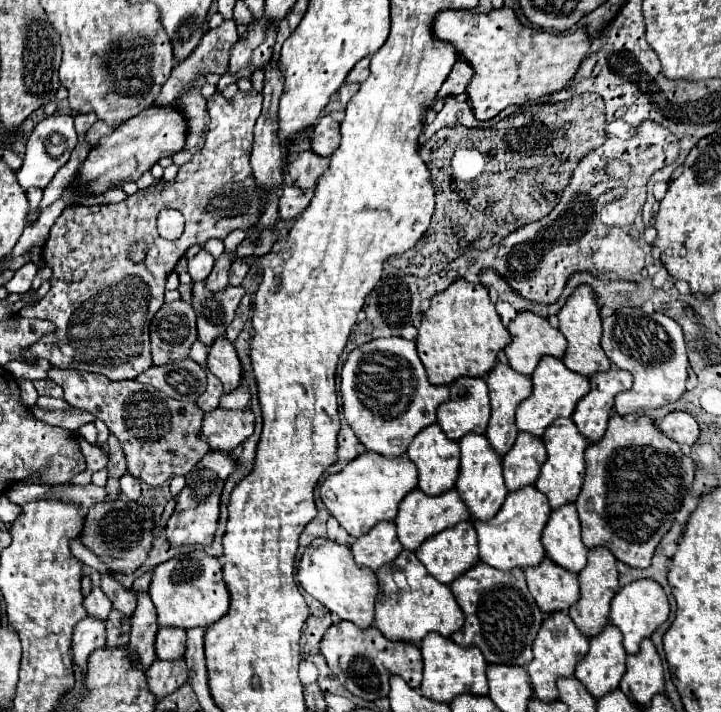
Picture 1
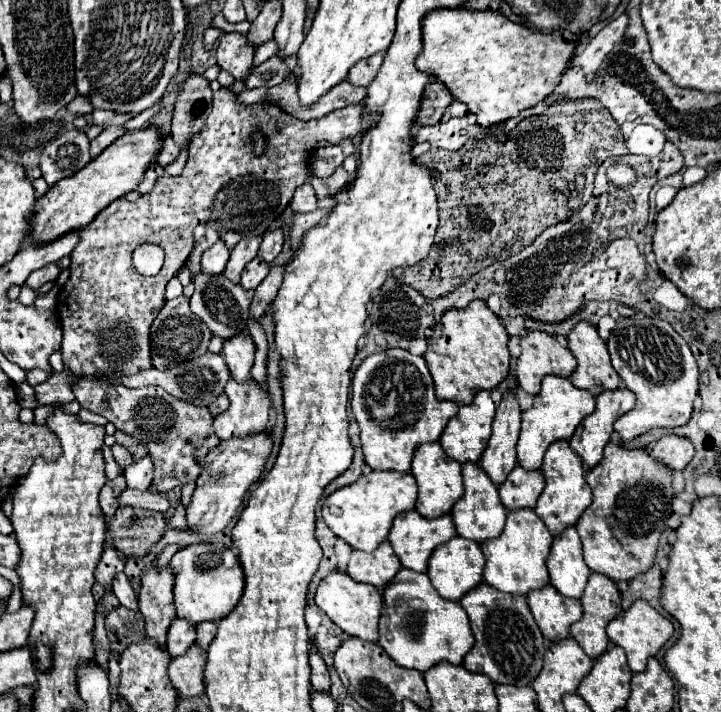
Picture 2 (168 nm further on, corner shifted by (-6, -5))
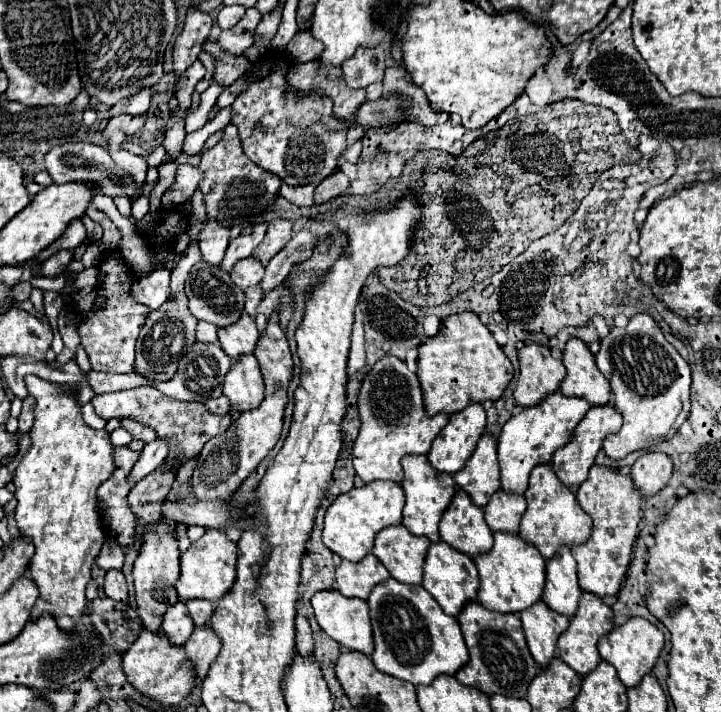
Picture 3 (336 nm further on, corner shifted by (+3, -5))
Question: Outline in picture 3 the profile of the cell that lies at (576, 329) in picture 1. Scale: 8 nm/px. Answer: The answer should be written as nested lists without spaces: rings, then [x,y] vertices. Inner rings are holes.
[[[571,338],[563,352],[563,364],[567,368],[567,376],[559,388],[563,396],[583,398],[591,406],[609,404],[609,380],[599,372],[587,344],[583,344],[579,338]]]

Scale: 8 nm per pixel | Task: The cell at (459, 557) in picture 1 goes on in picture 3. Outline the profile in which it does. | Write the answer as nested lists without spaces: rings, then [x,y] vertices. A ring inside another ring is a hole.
[[[437,542],[429,546],[427,560],[423,566],[423,584],[421,584],[443,608],[445,614],[457,618],[461,608],[469,602],[475,602],[475,592],[479,590],[479,576],[475,572],[473,560],[457,550],[451,550],[445,542]]]

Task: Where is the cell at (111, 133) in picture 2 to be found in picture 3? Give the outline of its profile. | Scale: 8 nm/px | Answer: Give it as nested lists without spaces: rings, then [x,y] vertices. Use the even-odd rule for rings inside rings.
[[[119,114],[115,118],[109,120],[107,128],[103,130],[105,136],[111,136],[115,130],[123,130],[125,134],[135,134],[147,120],[147,114],[139,114],[139,116],[131,116],[131,114]]]

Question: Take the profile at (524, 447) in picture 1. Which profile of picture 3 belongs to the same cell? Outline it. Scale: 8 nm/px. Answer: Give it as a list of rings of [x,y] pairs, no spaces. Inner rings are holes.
[[[499,490],[491,498],[491,502],[483,508],[483,512],[485,512],[485,522],[491,532],[517,534],[521,516],[525,512],[525,498]]]

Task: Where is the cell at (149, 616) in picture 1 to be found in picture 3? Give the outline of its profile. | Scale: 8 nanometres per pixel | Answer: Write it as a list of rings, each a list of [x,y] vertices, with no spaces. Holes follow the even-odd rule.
[[[161,518],[159,522],[147,526],[143,530],[143,544],[139,550],[139,556],[133,566],[133,578],[135,578],[135,598],[137,598],[137,612],[143,620],[143,626],[151,632],[161,630],[161,622],[169,606],[179,602],[179,596],[175,592],[175,582],[179,580],[179,546],[177,546],[177,520]]]

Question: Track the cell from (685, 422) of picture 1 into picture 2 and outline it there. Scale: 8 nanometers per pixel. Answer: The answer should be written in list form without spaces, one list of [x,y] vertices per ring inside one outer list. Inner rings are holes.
[[[666,434],[654,442],[650,454],[654,458],[660,458],[672,470],[682,470],[694,456],[694,444],[686,436]]]

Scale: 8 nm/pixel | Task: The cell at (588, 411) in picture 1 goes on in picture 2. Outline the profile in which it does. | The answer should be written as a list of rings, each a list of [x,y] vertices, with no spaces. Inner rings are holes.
[[[616,388],[596,396],[596,410],[580,422],[570,438],[572,450],[584,460],[584,466],[592,468],[602,460],[602,452],[612,434],[612,424],[618,416],[632,410],[636,394],[628,388]]]

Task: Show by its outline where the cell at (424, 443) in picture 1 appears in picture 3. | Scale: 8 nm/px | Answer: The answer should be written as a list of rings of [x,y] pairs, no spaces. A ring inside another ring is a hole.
[[[423,454],[405,456],[401,460],[401,464],[403,464],[403,472],[405,472],[401,488],[405,490],[405,498],[407,498],[405,508],[403,508],[403,526],[413,536],[425,536],[431,542],[439,542],[439,530],[437,530],[439,520],[457,492],[453,476],[449,476],[445,472],[435,472],[435,468],[431,468],[427,456],[423,456]]]

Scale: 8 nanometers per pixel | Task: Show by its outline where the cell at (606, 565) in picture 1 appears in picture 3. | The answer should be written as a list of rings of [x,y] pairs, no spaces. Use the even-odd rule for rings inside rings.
[[[583,592],[581,600],[579,600],[577,614],[571,618],[569,628],[561,634],[561,638],[557,642],[557,656],[565,664],[569,664],[579,676],[587,676],[601,662],[601,656],[597,652],[599,638],[605,636],[611,630],[613,630],[613,612],[611,612],[611,608],[607,604],[603,604],[603,600],[599,600],[597,596],[591,596],[589,592]]]

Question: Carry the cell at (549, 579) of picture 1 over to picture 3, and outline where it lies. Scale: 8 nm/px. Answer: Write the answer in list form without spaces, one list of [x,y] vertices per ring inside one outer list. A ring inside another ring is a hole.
[[[543,602],[527,608],[527,612],[519,614],[519,618],[523,622],[523,632],[531,656],[539,668],[547,668],[555,658],[557,638],[567,630],[569,618],[547,610],[547,604]]]

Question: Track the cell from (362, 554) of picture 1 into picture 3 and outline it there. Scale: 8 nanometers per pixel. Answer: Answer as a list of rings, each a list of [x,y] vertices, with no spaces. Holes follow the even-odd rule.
[[[367,554],[357,564],[343,560],[341,566],[335,570],[335,578],[337,578],[337,590],[343,596],[367,600],[373,586],[387,580],[389,572],[373,554]]]

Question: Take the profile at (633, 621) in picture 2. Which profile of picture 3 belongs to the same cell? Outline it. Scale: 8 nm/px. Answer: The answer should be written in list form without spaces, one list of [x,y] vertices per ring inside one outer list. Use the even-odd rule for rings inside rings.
[[[629,618],[623,626],[615,628],[607,636],[603,636],[599,640],[597,648],[599,648],[601,658],[615,666],[619,680],[627,688],[635,688],[635,686],[639,686],[639,680],[643,680],[643,676],[653,670],[653,666],[663,650],[663,632],[643,618]]]

